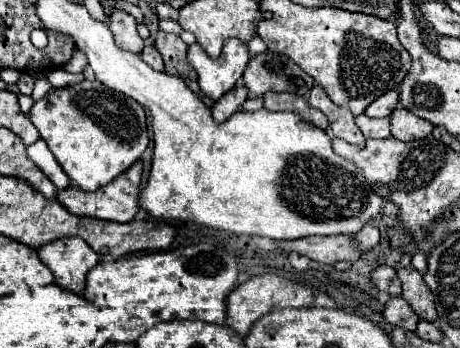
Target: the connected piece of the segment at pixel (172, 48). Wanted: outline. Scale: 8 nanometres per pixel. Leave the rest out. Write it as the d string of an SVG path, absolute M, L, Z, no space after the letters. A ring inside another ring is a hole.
M157 32L157 36L155 36L155 48L163 56L165 72L167 74L179 76L179 78L191 78L191 80L197 78L197 74L185 62L185 54L187 54L189 46L177 34Z

